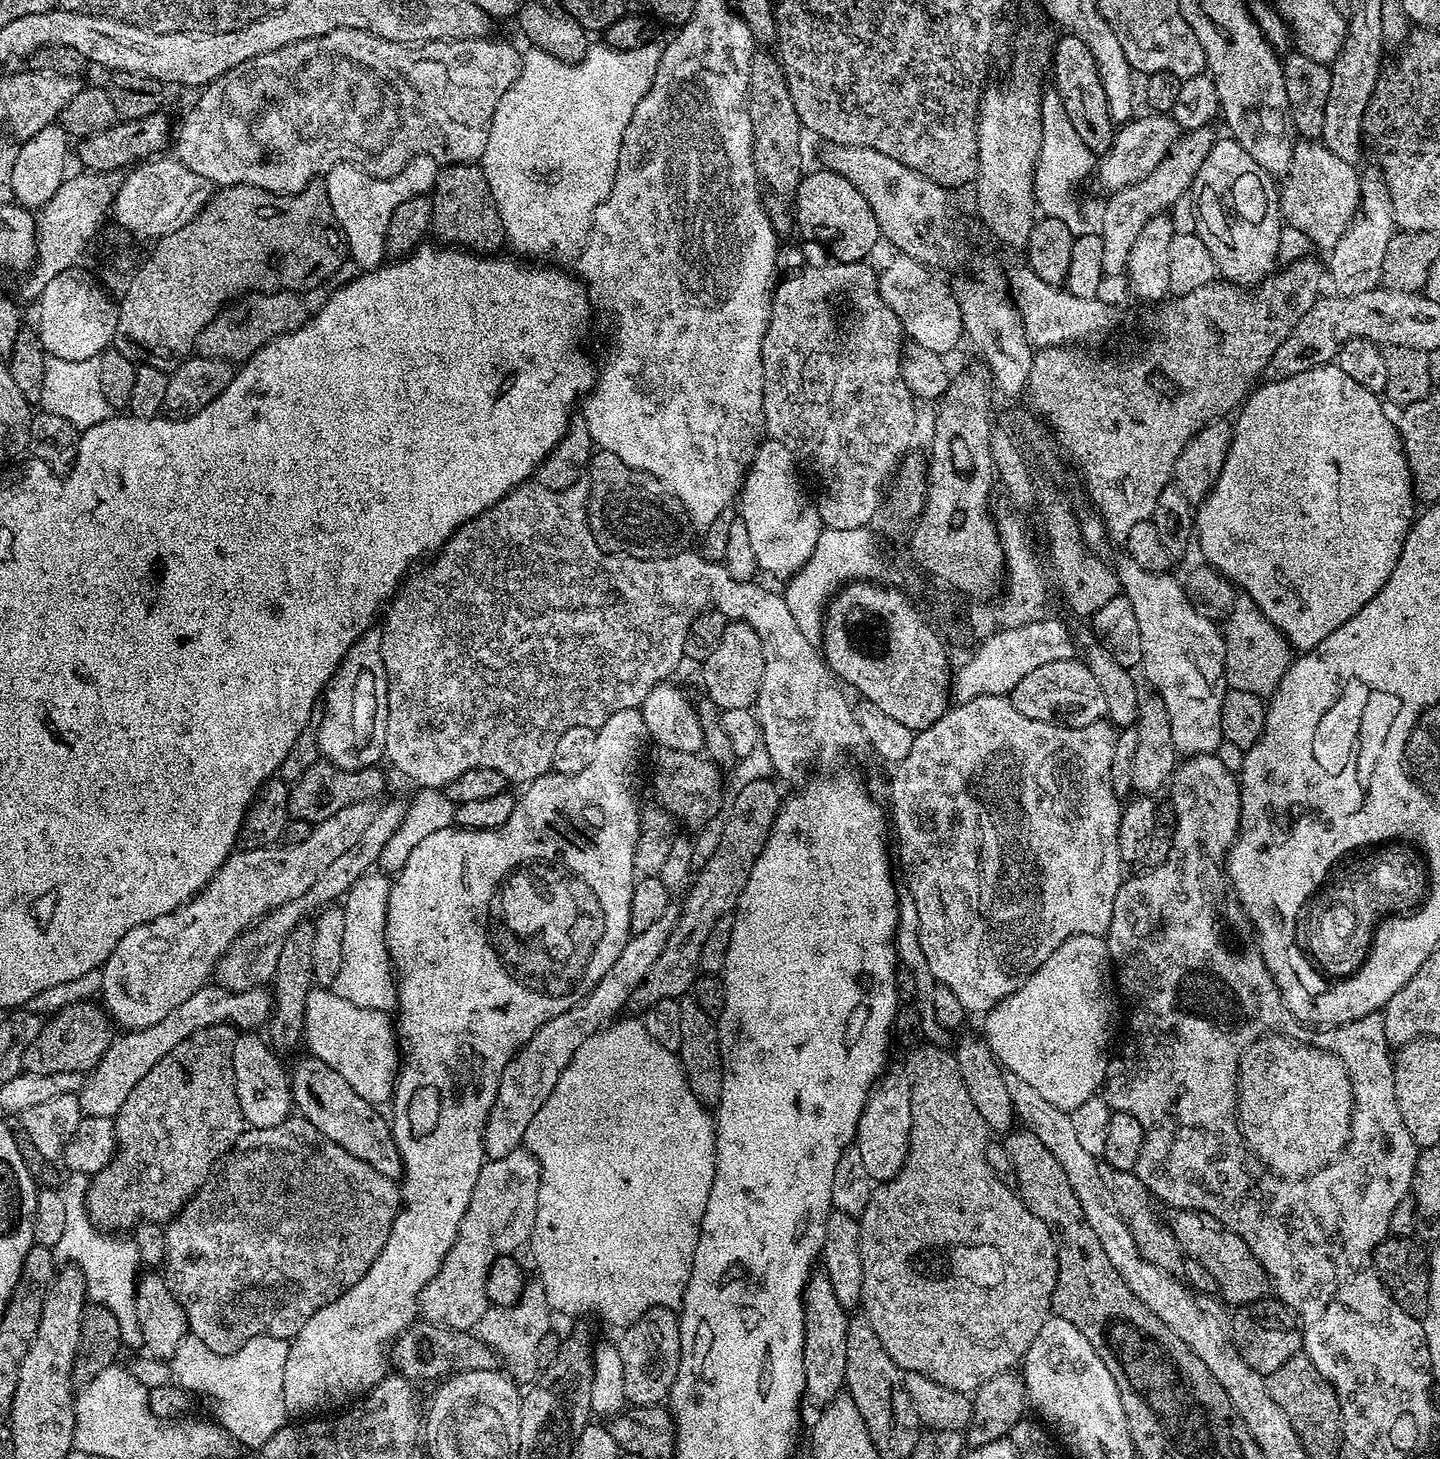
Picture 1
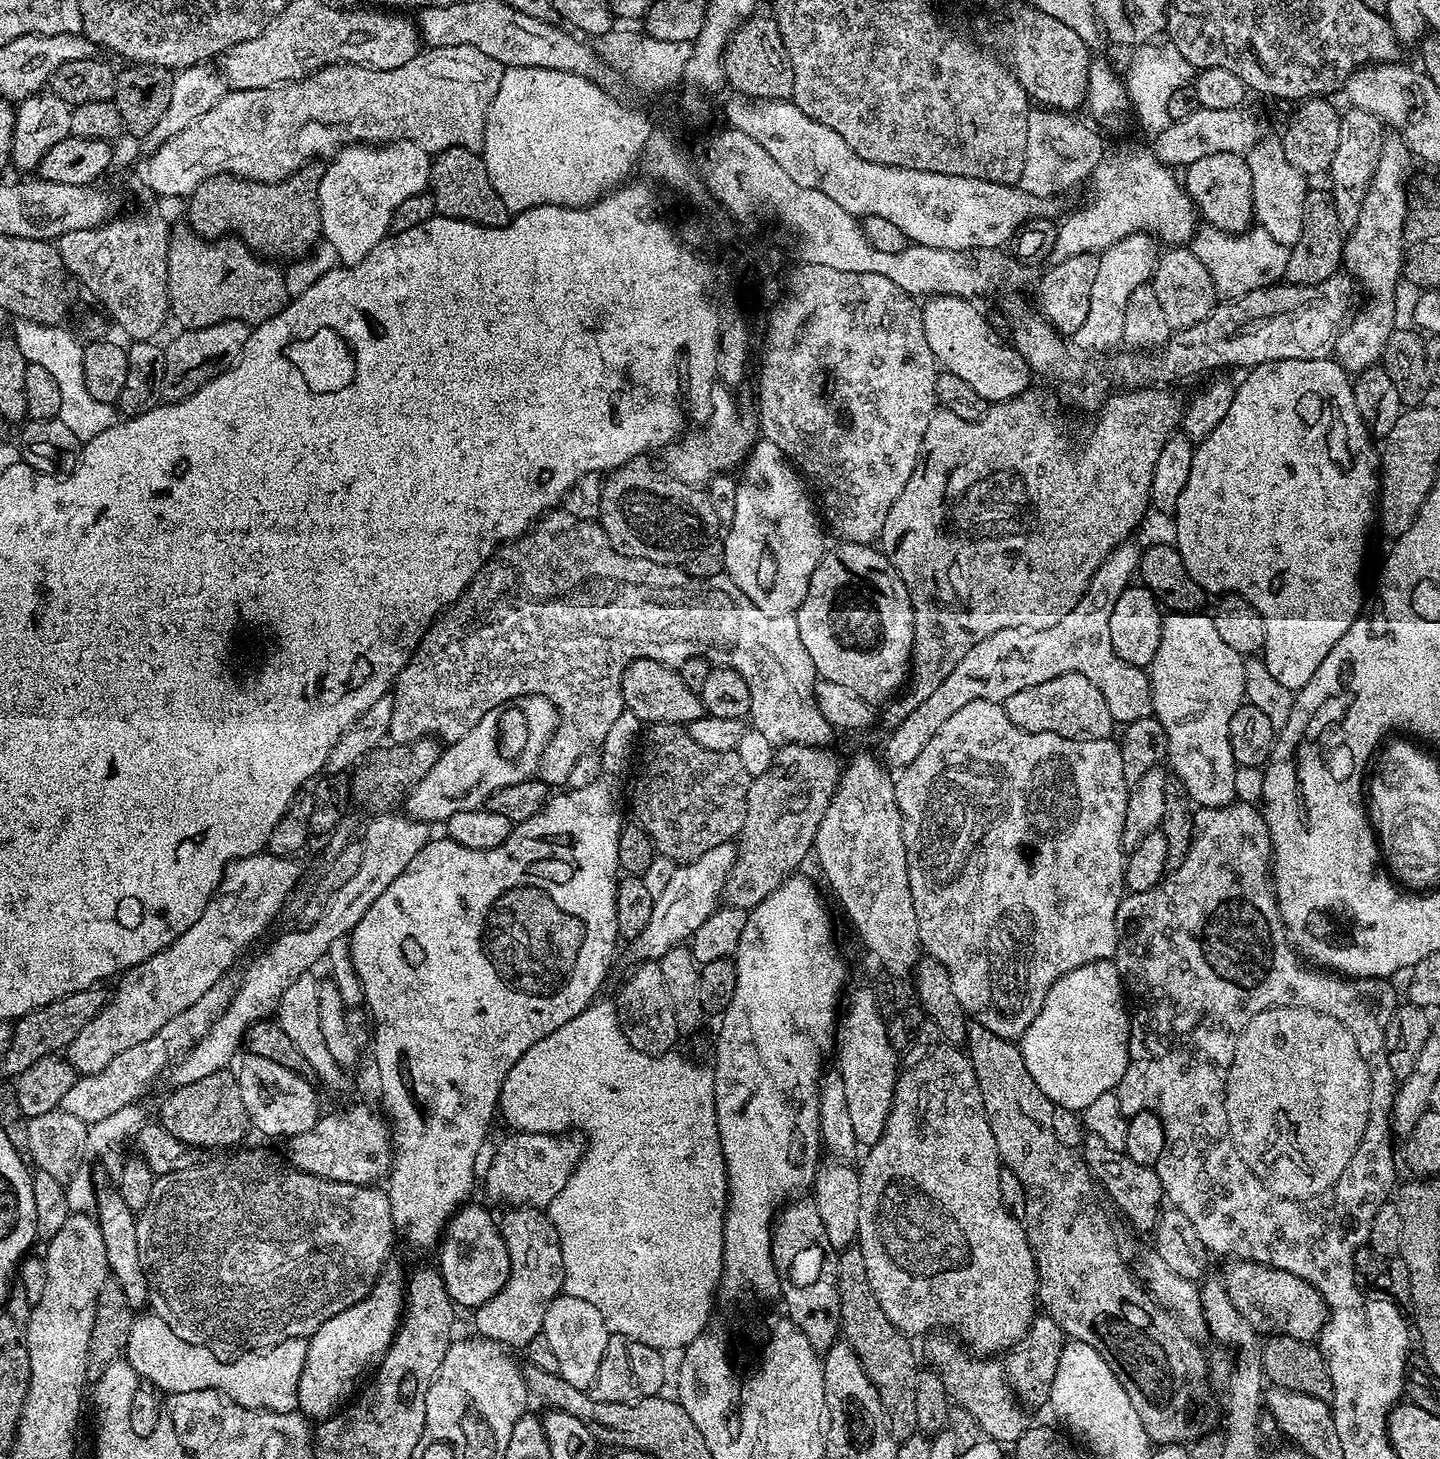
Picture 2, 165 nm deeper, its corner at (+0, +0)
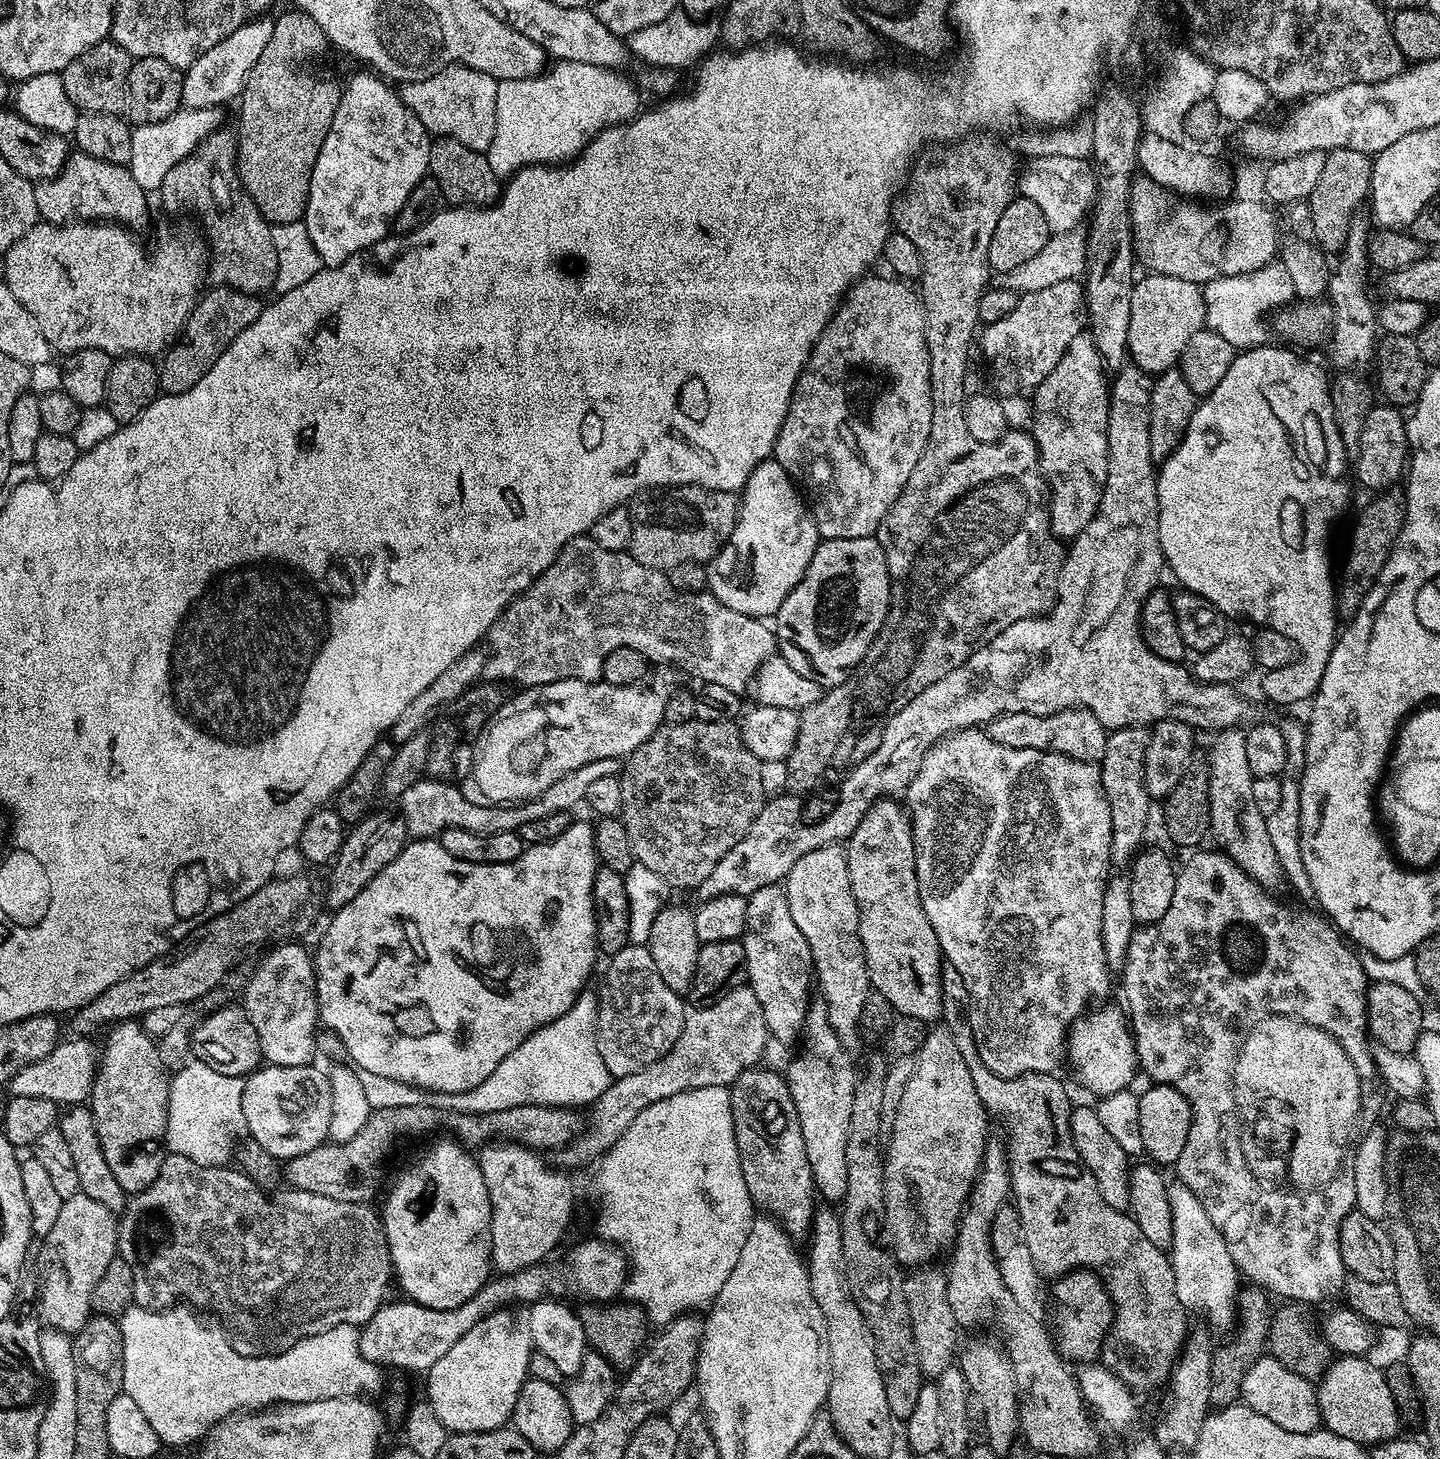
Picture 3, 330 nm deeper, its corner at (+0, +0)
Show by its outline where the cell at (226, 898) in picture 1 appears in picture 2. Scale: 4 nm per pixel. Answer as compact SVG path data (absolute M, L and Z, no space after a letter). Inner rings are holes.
M261 854L247 856L228 865L220 887L212 895L206 910L202 910L202 918L198 918L198 922L194 922L194 926L186 930L186 934L170 942L170 946L123 973L115 981L116 989L111 989L110 999L102 1011L84 1027L82 1034L78 1034L78 1038L74 1038L74 1042L68 1045L66 1058L77 1073L80 1076L98 1074L113 1061L116 1054L153 1037L170 1018L181 1014L182 1010L187 1010L198 998L202 998L210 986L231 973L232 963L271 926L272 919L283 910L284 903L291 898L292 891L300 880L298 861L299 859L287 856Z

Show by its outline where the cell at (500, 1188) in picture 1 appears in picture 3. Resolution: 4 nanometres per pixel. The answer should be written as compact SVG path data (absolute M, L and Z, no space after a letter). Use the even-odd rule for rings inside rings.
M735 988L710 1006L693 1007L684 1017L678 1042L668 1053L650 1062L650 1066L634 1070L634 1074L615 1077L608 1089L592 1101L592 1125L589 1128L587 1125L575 1142L559 1149L559 1163L565 1169L573 1170L591 1160L592 1163L599 1161L616 1145L618 1138L622 1138L630 1122L634 1122L634 1118L638 1118L638 1114L654 1102L686 1090L698 1090L702 1086L728 1088L747 1068L757 1067L761 1063L760 1055L767 1044L770 1044L770 1033L766 1018L752 988Z

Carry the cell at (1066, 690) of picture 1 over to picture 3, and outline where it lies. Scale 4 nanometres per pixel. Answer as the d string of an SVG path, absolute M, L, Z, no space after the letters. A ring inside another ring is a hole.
M1068 708L1065 712L1055 712L1045 716L1025 712L1007 712L991 720L986 726L986 731L994 742L1002 746L1046 750L1075 760L1093 762L1102 760L1110 733L1109 729L1102 726L1102 722L1098 722L1098 718L1094 718L1094 714L1090 714L1084 708Z

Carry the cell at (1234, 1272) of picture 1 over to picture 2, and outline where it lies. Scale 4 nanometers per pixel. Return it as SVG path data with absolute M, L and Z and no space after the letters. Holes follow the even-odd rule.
M1229 1259L1222 1273L1222 1279L1226 1286L1226 1294L1230 1294L1230 1302L1234 1304L1234 1310L1250 1322L1250 1326L1261 1334L1268 1336L1285 1336L1286 1338L1298 1338L1299 1340L1315 1341L1320 1331L1324 1329L1324 1323L1328 1321L1328 1307L1323 1294L1310 1282L1298 1278L1298 1274L1290 1274L1286 1270L1271 1268L1265 1264L1259 1264L1253 1260Z

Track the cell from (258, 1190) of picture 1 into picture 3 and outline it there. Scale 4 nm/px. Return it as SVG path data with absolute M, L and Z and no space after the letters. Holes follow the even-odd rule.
M165 1155L162 1170L154 1182L146 1190L135 1193L129 1199L118 1220L116 1246L119 1259L130 1266L130 1274L134 1274L134 1290L132 1299L137 1308L154 1308L163 1310L183 1302L196 1310L211 1314L227 1332L232 1348L246 1356L266 1356L271 1353L284 1352L294 1346L300 1339L310 1335L322 1334L334 1326L355 1324L363 1326L385 1303L388 1292L388 1280L393 1279L392 1259L388 1254L388 1243L384 1237L384 1226L381 1217L371 1207L371 1203L355 1204L354 1202L338 1202L334 1198L326 1198L322 1194L310 1194L306 1190L289 1187L284 1200L275 1204L269 1193L260 1188L252 1180L247 1171L239 1172L233 1166L217 1166L204 1168L200 1164L190 1162L181 1156Z

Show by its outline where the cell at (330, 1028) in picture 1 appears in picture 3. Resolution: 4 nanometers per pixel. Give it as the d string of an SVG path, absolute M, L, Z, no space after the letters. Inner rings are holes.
M280 944L256 969L252 972L252 977L248 980L248 985L244 988L244 997L242 997L242 1003L246 1014L250 1018L250 1022L254 1026L256 1031L256 1037L260 1043L260 1054L261 1057L268 1064L277 1064L278 1066L302 1066L303 1064L309 1063L313 1058L312 1051L316 1048L316 1028L320 1024L320 1011L318 1010L318 1002L316 1001L316 970L314 967L314 956L311 951L308 952L300 944Z

